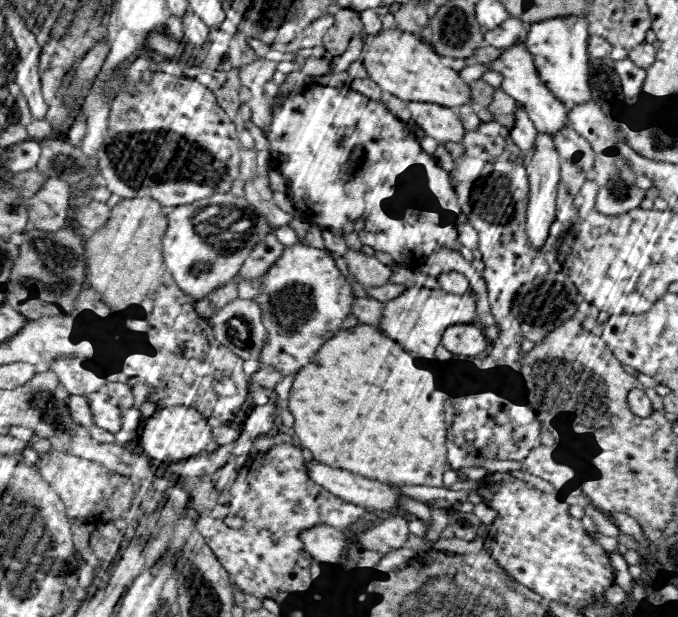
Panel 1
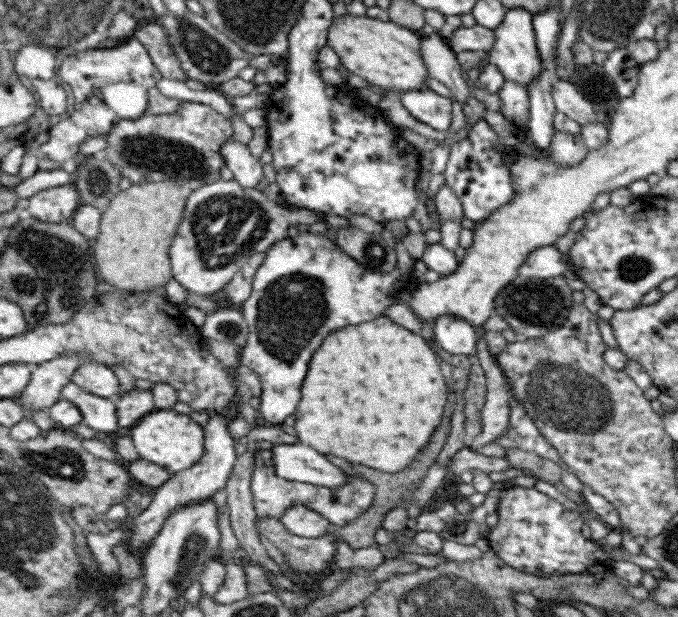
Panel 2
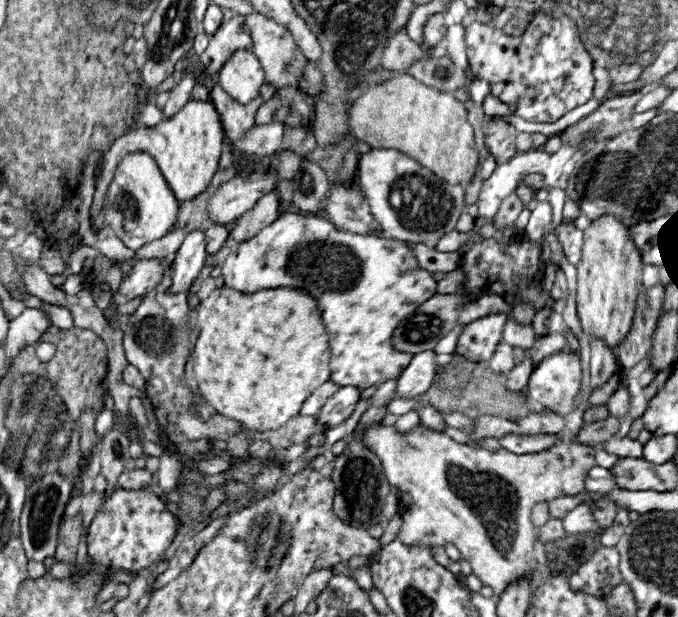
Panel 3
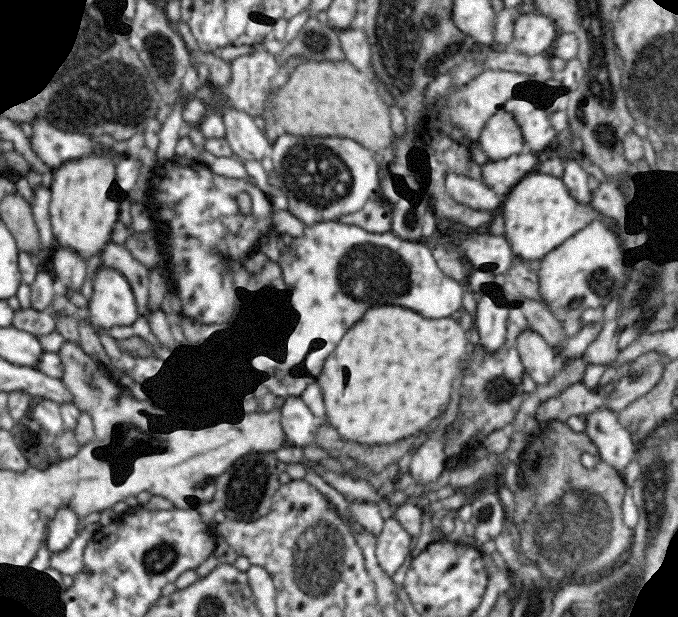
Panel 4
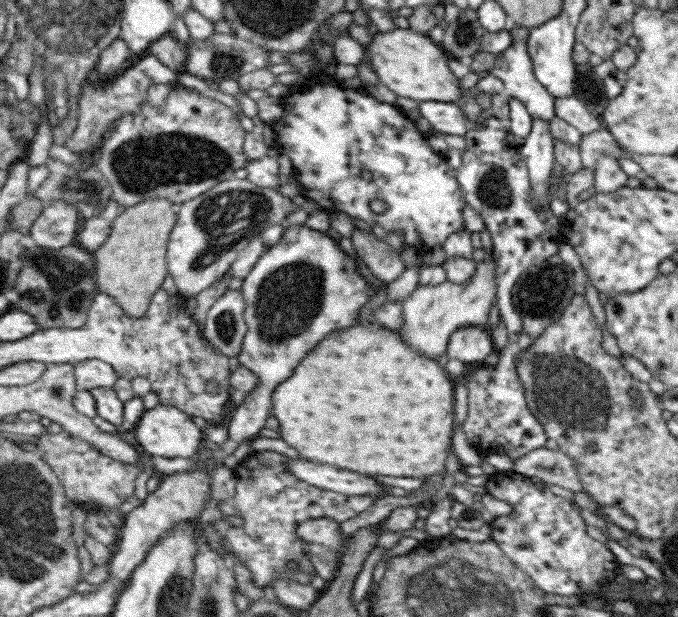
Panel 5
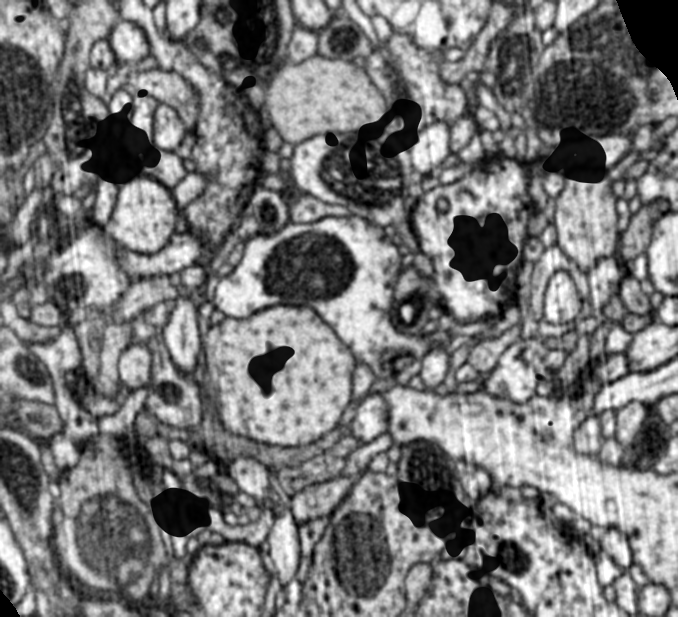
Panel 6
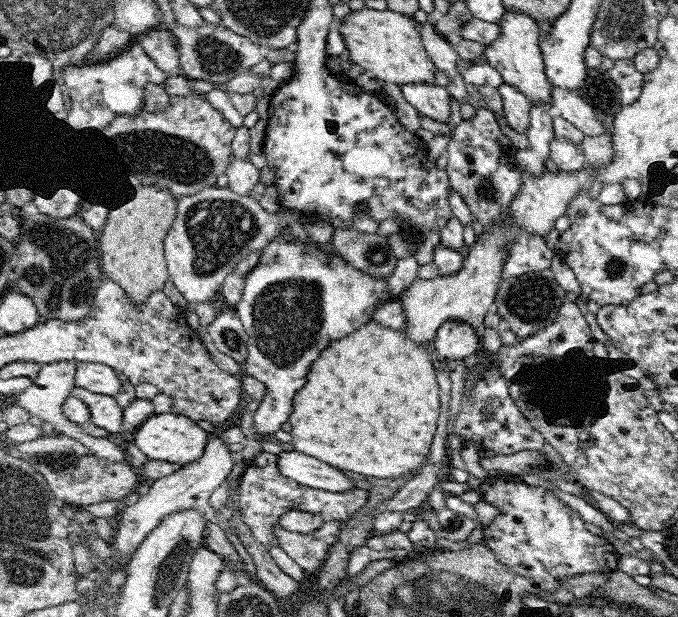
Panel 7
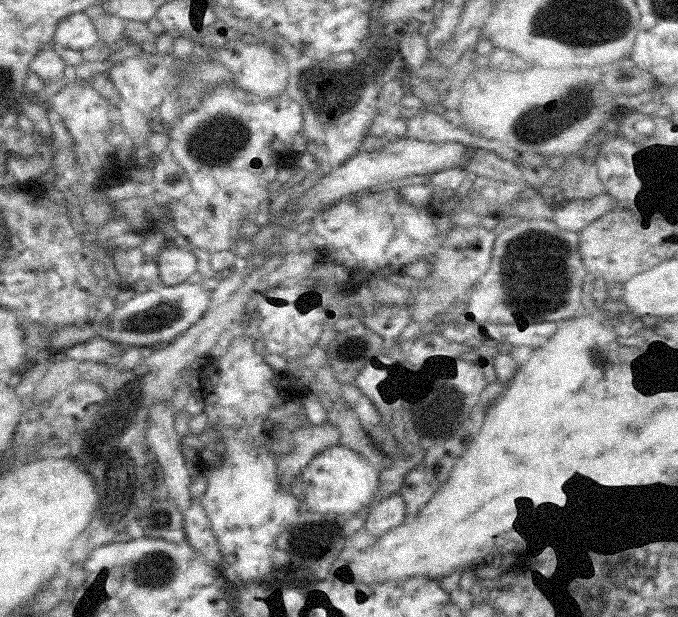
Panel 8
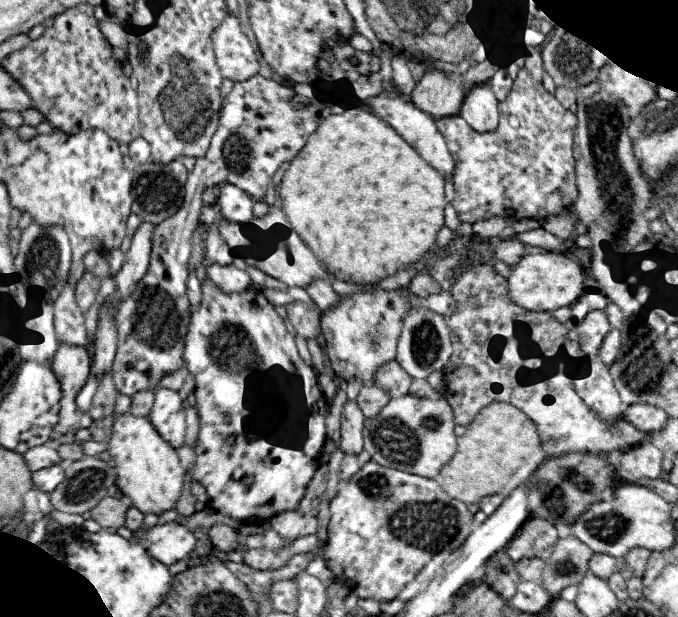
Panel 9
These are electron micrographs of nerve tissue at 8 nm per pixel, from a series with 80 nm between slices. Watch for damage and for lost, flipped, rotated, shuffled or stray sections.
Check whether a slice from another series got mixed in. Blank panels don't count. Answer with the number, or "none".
8

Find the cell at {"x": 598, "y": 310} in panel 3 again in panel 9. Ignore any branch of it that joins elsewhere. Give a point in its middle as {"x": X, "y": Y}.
{"x": 150, "y": 472}

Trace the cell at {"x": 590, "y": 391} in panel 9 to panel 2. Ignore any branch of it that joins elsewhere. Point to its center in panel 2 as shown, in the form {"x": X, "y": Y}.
{"x": 101, "y": 380}

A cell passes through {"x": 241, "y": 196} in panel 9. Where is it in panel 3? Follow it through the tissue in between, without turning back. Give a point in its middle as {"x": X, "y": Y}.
{"x": 344, "y": 400}

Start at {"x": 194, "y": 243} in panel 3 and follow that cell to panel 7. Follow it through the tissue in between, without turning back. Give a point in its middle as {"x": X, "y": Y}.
{"x": 310, "y": 471}

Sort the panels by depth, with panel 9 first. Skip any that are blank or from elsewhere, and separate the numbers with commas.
9, 1, 5, 7, 2, 6, 4, 3

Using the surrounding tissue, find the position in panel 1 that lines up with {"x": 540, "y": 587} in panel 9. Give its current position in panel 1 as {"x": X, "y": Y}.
{"x": 19, "y": 170}

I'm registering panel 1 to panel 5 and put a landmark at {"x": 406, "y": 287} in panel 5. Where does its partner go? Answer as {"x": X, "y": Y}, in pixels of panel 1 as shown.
{"x": 395, "y": 287}

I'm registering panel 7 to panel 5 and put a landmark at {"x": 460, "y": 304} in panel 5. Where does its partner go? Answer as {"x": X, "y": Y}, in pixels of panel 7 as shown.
{"x": 451, "y": 302}

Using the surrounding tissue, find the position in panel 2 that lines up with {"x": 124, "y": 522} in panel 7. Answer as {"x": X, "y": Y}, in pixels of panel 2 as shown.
{"x": 129, "y": 531}

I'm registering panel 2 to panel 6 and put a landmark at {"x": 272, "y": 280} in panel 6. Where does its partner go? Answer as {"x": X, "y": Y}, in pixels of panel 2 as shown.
{"x": 284, "y": 356}

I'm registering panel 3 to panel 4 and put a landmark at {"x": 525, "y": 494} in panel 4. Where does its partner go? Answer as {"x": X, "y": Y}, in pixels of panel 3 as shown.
{"x": 89, "y": 408}

